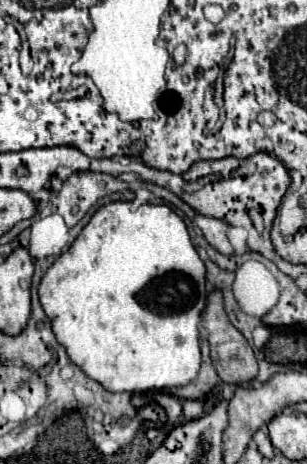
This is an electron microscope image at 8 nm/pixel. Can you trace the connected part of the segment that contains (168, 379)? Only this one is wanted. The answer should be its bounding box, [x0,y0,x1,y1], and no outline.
[38,202,206,390]

